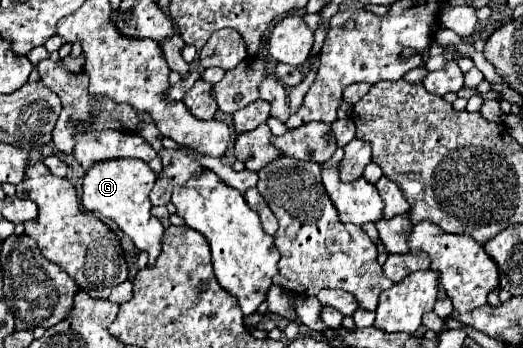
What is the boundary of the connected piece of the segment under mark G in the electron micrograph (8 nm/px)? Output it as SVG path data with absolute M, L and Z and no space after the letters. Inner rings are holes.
M107 160L105 164L95 164L87 170L83 180L83 206L99 216L109 216L117 226L133 240L133 244L149 254L149 264L153 264L161 252L163 224L151 216L149 192L155 184L155 172L143 160Z

